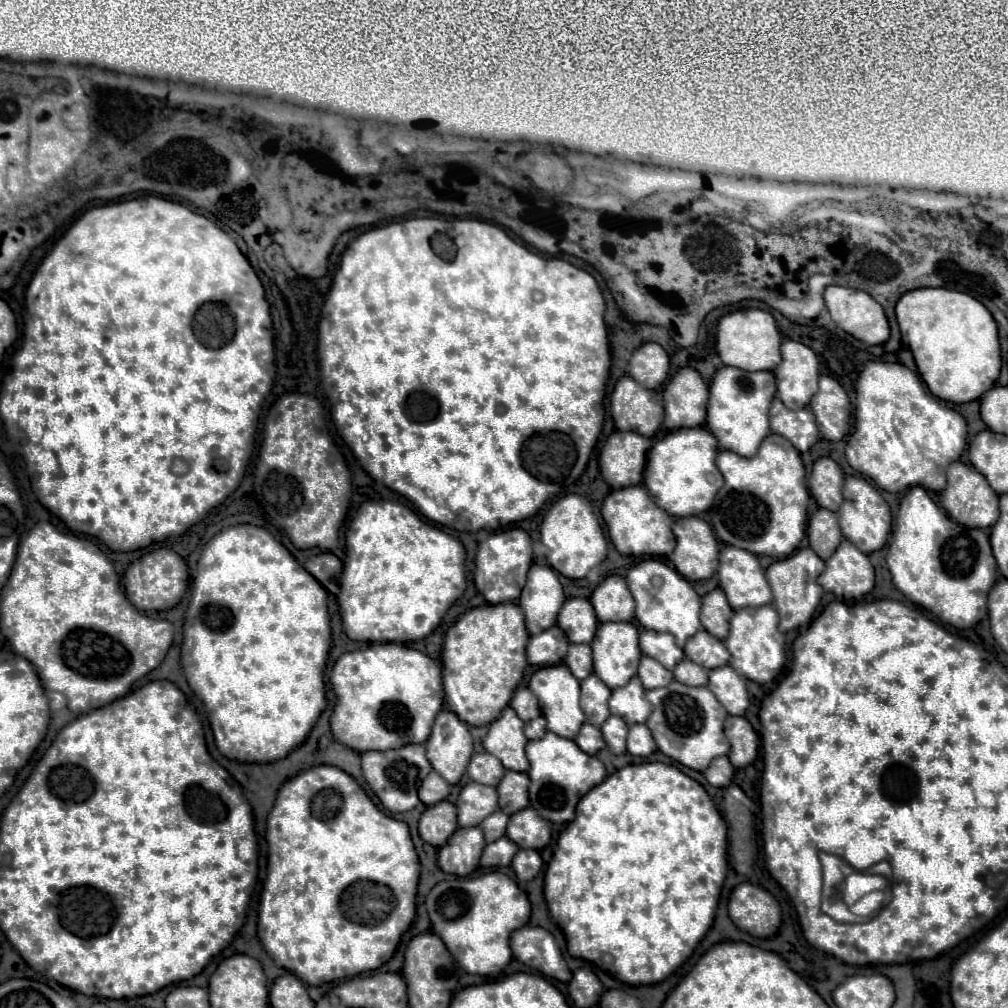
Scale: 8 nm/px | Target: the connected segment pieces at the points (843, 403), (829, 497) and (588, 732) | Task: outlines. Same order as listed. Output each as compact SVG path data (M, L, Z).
M823 375L819 379L819 391L811 399L811 411L817 417L819 433L829 441L841 441L849 431L851 403L845 389L833 379Z
M821 457L813 465L813 473L809 477L809 491L815 501L831 511L837 511L843 497L843 471L831 457Z
M585 723L583 729L579 731L579 735L575 737L575 743L589 755L595 755L599 749L605 747L605 741L603 741L603 735L599 731L599 727L591 725L591 723Z

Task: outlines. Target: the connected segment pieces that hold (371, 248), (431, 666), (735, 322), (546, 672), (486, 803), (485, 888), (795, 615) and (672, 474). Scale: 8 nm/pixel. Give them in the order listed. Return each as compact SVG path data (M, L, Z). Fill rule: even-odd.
M419 217L371 229L349 243L341 257L339 271L333 277L329 297L321 309L317 357L321 383L333 407L335 427L343 441L353 449L361 467L375 481L381 481L389 489L405 495L423 515L427 515L427 519L435 523L457 531L479 531L523 521L535 515L543 503L555 497L561 489L565 489L561 495L575 493L573 486L570 486L570 491L565 487L579 479L579 475L585 475L588 465L597 467L600 473L595 447L605 417L610 414L609 394L605 388L610 375L611 348L604 311L603 295L597 281L587 271L577 269L563 259L551 259L529 251L493 223L479 219L453 219L449 223L443 219ZM433 233L447 233L455 241L457 257L453 261L441 261L441 257L433 253L429 243Z
M371 643L367 649L357 649L357 651L347 651L343 653L337 663L333 665L333 671L331 671L331 687L333 687L333 693L337 697L337 703L335 703L335 709L333 709L333 715L329 719L331 723L331 731L335 735L335 739L343 745L347 745L349 749L357 751L357 753L365 753L365 751L371 751L371 749L377 749L377 751L387 751L387 749L399 749L403 745L409 745L409 743L425 743L429 733L431 733L431 725L437 717L437 713L443 708L443 681L441 674L441 667L438 661L413 649L402 643Z
M763 309L735 311L719 319L717 325L717 353L729 367L743 371L773 371L781 363L781 333L771 313Z
M565 665L541 667L531 675L529 689L539 699L541 713L547 719L547 729L559 737L573 739L577 735L577 731L581 729L581 725L585 723L585 715L579 705L579 681L575 677L571 677L571 671Z
M471 781L461 789L461 795L455 805L457 805L459 827L475 827L487 815L499 809L497 789Z
M499 871L485 873L473 879L453 879L437 883L427 899L425 907L431 919L433 933L443 939L455 963L471 975L499 975L511 961L509 935L529 921L531 905L517 887L517 883Z
M803 547L791 557L785 557L781 561L775 561L767 567L767 581L773 591L773 605L779 613L779 629L791 631L803 625L809 625L813 619L813 613L821 599L821 587L815 583L815 575L819 575L825 569L825 563L813 553L811 547Z
M705 427L693 429L677 429L655 441L643 485L651 493L653 501L673 517L689 517L701 515L713 505L715 493L723 487L723 475L715 467L717 441L713 433Z

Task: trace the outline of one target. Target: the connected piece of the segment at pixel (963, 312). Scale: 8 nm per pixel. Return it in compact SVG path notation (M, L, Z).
M913 289L895 307L902 343L907 343L929 391L951 403L979 399L995 385L1001 371L997 323L971 295L951 289Z

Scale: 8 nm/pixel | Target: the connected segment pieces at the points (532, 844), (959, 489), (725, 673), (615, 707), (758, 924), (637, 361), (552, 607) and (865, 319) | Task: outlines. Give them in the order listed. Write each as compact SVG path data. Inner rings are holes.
M527 807L511 815L507 825L507 837L523 849L543 849L551 839L551 823Z
M955 461L947 467L947 487L941 493L941 505L959 525L987 529L993 527L999 519L999 495L987 485L987 479L973 467Z
M723 665L719 669L711 669L707 687L719 697L729 715L745 715L749 707L749 693L745 677L741 677L733 667Z
M633 677L627 685L613 689L609 699L609 709L613 715L623 717L627 725L647 721L651 713L651 703L645 699L645 689L639 677Z
M741 883L729 897L729 917L753 937L773 937L781 925L781 907L763 887Z
M643 343L629 359L629 375L647 389L657 389L669 373L669 357L657 343Z
M533 565L519 597L525 613L525 625L531 635L549 629L557 621L557 613L565 603L565 593L557 573L549 565Z
M827 287L825 305L831 319L855 339L867 345L883 345L889 339L889 323L883 307L865 291Z

